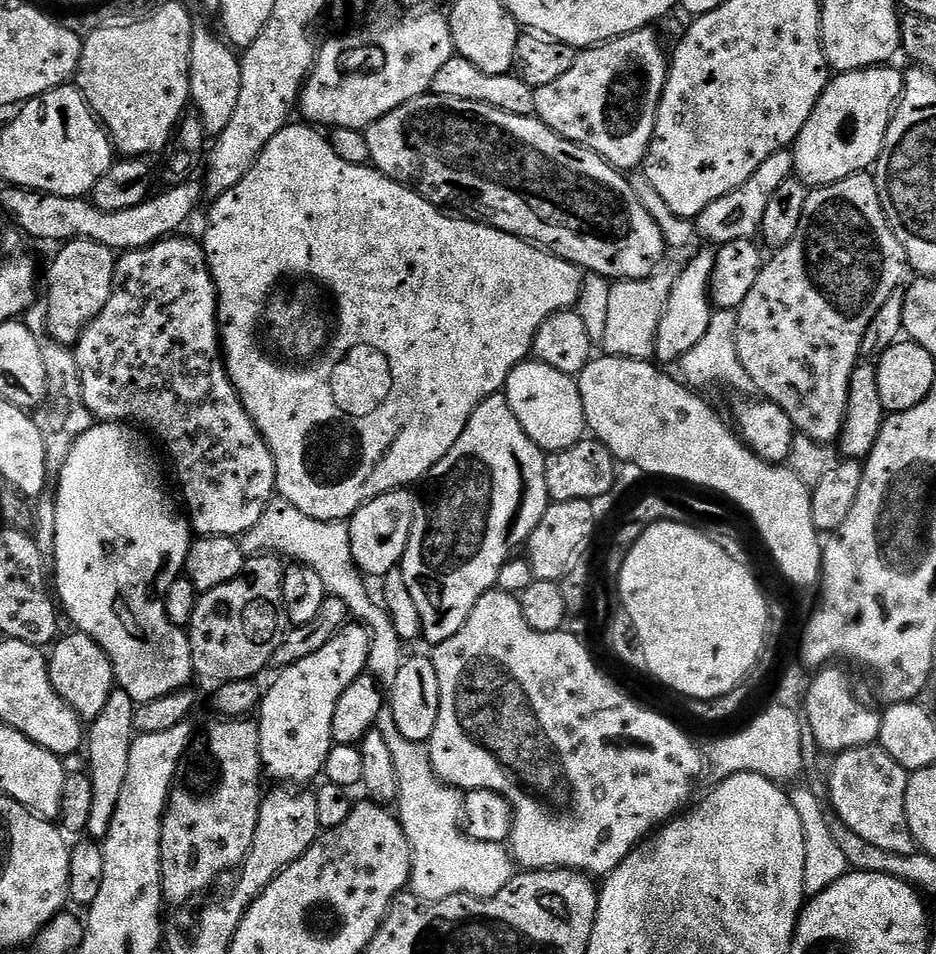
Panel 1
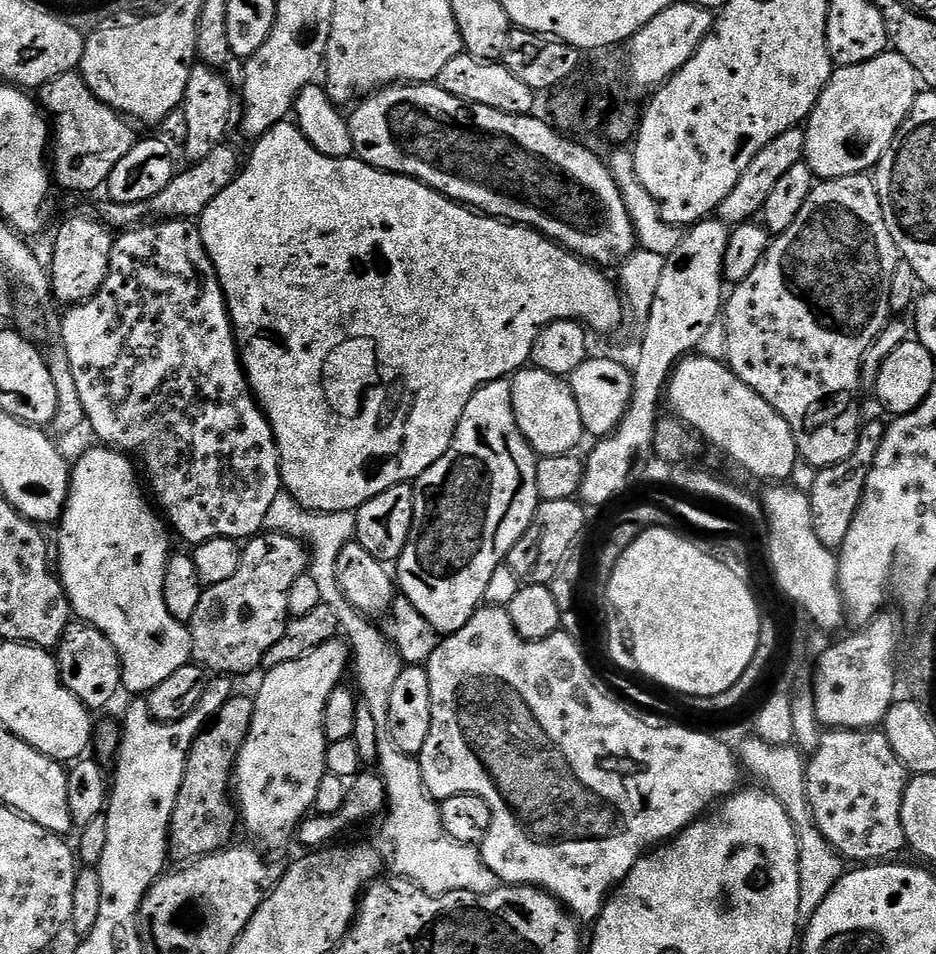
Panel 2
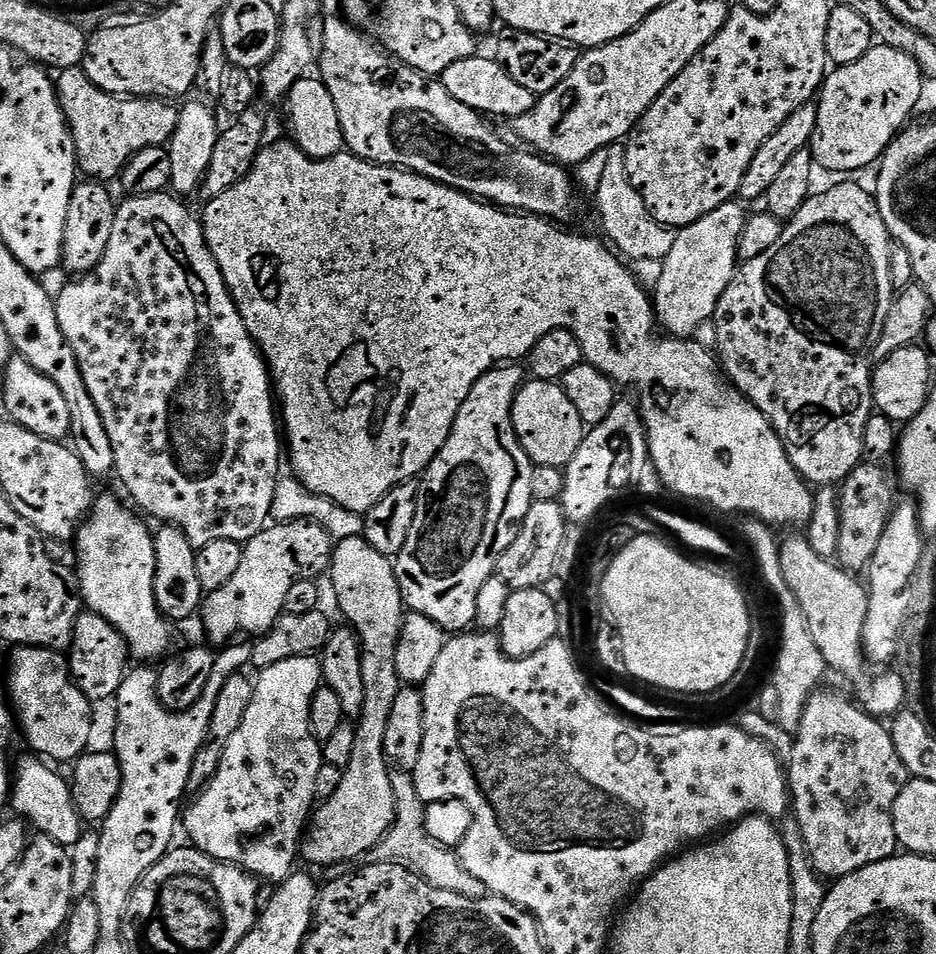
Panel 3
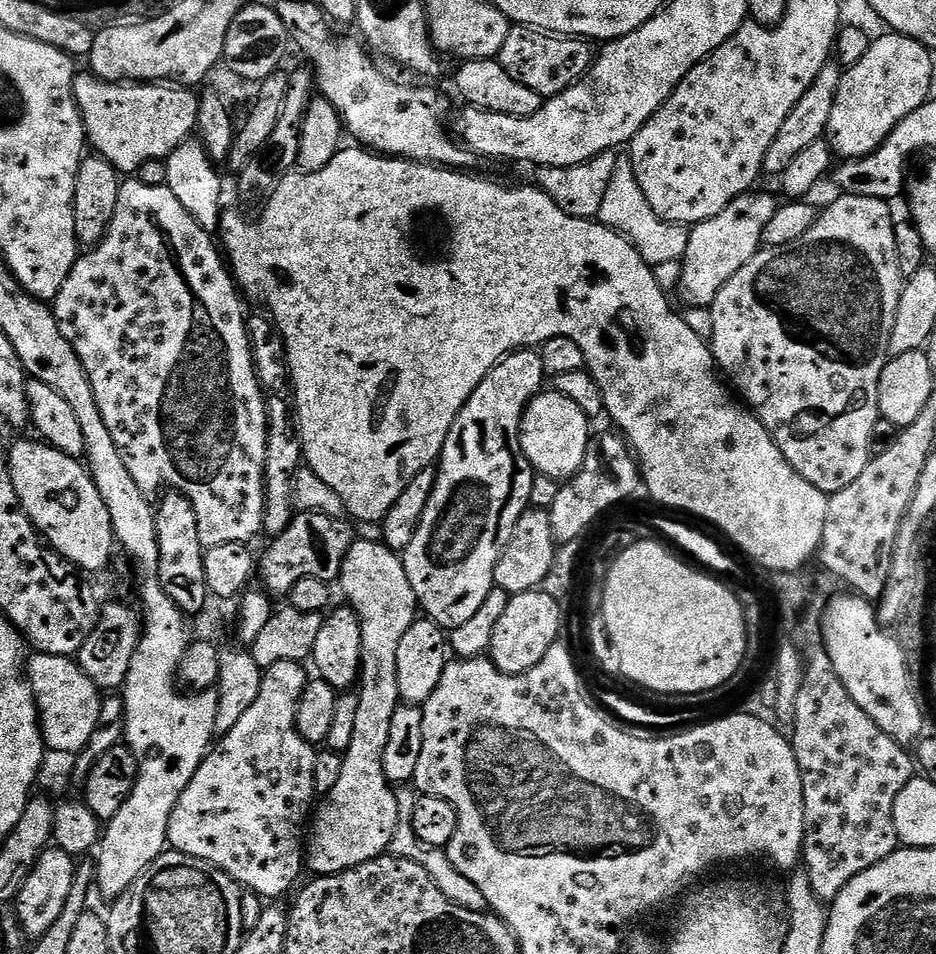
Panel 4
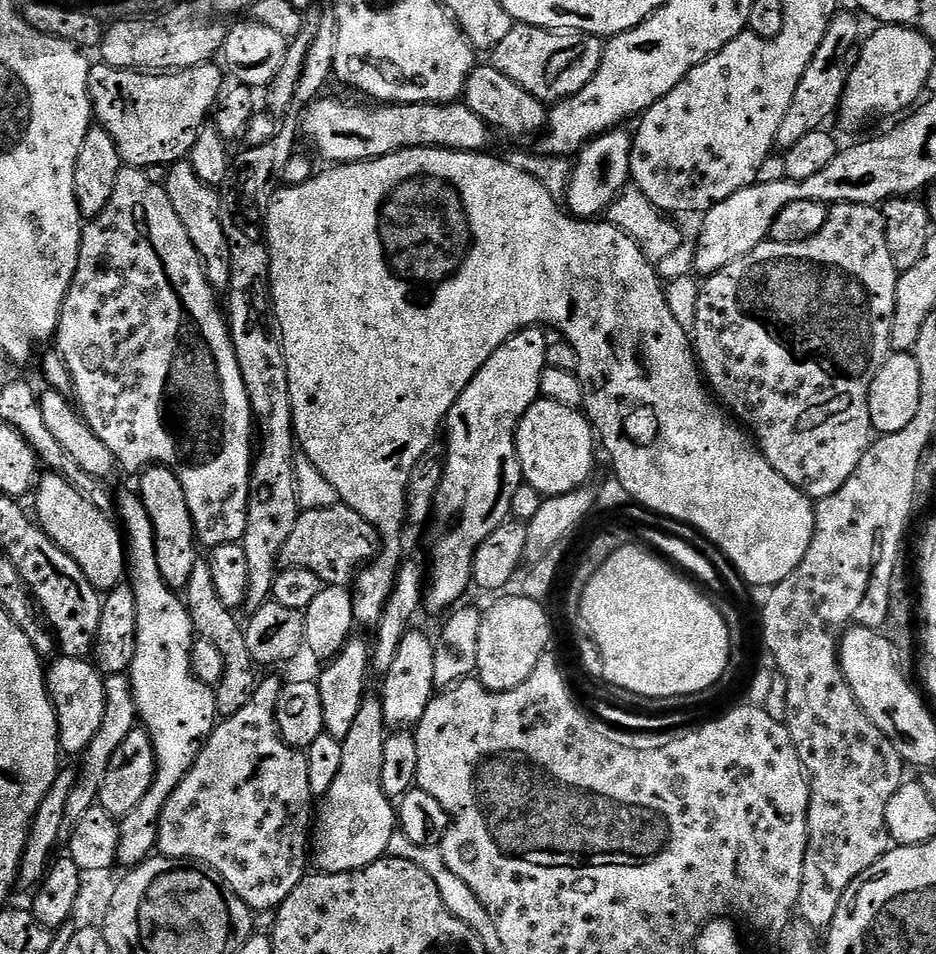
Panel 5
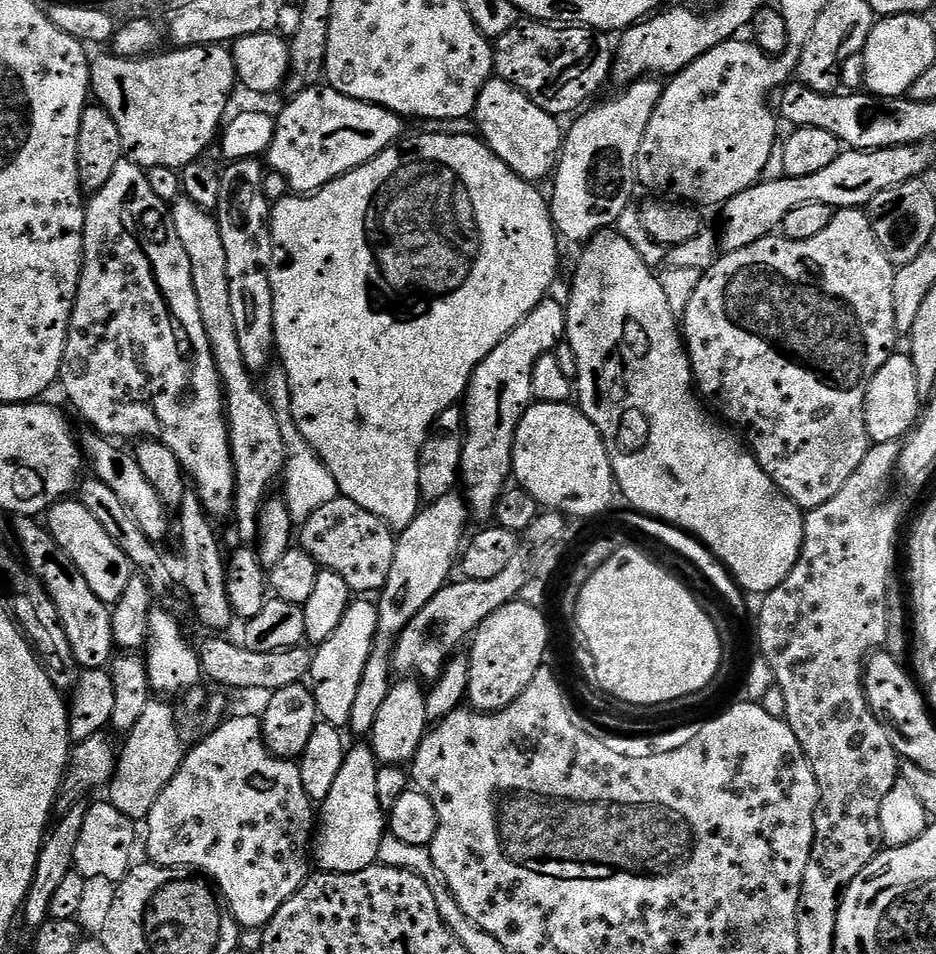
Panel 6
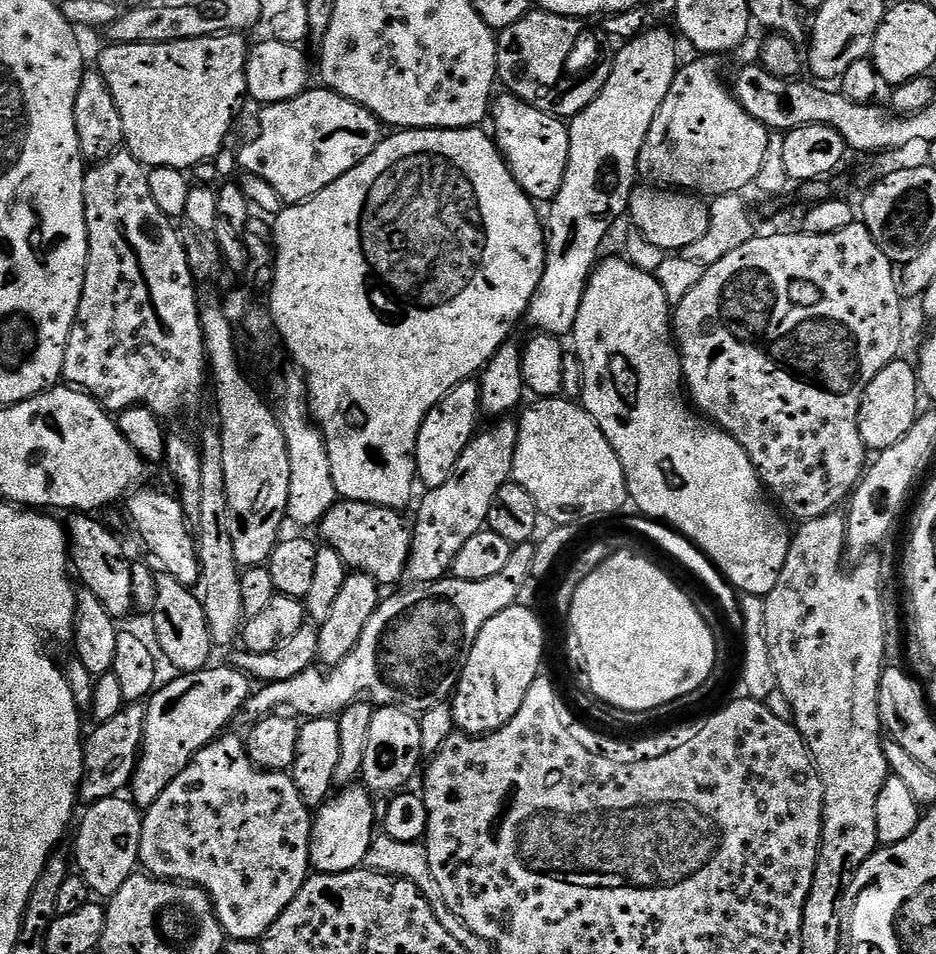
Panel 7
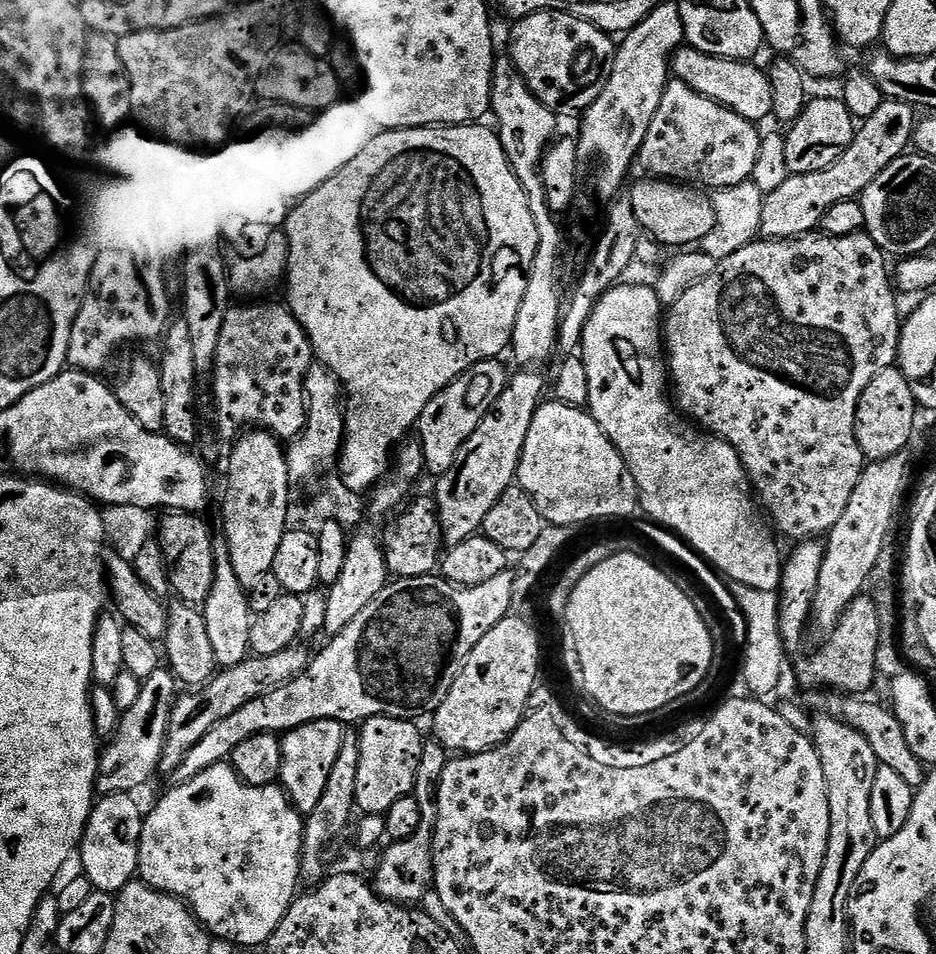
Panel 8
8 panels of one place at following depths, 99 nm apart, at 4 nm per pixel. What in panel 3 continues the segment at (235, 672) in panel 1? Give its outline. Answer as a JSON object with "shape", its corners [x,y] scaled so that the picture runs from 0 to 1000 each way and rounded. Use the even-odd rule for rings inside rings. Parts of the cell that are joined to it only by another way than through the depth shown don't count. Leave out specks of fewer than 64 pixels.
{"shape":[[[328,543],[295,547],[261,570],[259,589],[241,614],[221,622],[216,634],[218,662],[228,676],[243,677],[262,662],[265,669],[285,665],[303,642],[306,622],[316,608],[338,608],[351,599],[357,567],[342,549]]]}

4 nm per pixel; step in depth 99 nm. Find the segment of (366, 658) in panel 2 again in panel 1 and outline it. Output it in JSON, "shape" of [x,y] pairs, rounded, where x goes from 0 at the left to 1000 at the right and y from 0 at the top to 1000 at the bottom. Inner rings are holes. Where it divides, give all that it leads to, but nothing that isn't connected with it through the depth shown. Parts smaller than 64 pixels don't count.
{"shape":[[[292,522],[287,524],[280,543],[276,543],[276,547],[271,547],[269,555],[255,563],[255,567],[262,584],[298,581],[337,597],[344,605],[344,614],[348,614],[350,624],[365,627],[372,636],[373,647],[388,654],[396,665],[392,703],[410,719],[417,719],[421,711],[425,711],[425,702],[429,702],[434,691],[433,672],[425,669],[425,660],[421,660],[413,637],[393,622],[394,609],[378,589],[378,581],[374,577],[374,556],[369,546],[331,543],[331,539],[323,539],[323,535],[308,524]],[[411,740],[402,754],[401,766],[410,770],[417,781],[417,790],[421,794],[421,807],[427,827],[421,843],[421,851],[425,856],[429,870],[440,888],[439,938],[448,943],[463,948],[482,939],[527,939],[545,925],[549,917],[549,903],[546,892],[538,885],[528,883],[511,883],[502,878],[494,867],[496,835],[493,827],[484,826],[466,814],[462,805],[456,779],[438,778],[438,774],[429,774],[425,769],[425,761],[421,757],[418,741]]]}

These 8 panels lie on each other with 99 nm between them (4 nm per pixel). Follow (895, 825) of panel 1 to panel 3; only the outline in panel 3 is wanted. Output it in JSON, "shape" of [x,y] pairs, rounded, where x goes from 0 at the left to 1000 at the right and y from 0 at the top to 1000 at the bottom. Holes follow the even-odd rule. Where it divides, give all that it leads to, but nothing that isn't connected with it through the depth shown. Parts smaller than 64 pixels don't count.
{"shape":[[[872,723],[860,738],[860,746],[857,748],[856,761],[848,770],[846,791],[841,794],[840,808],[842,810],[842,828],[844,831],[844,851],[850,857],[853,866],[857,870],[857,878],[860,881],[863,898],[868,905],[868,911],[881,923],[892,925],[899,922],[901,918],[912,916],[934,904],[950,901],[952,897],[958,896],[959,886],[955,874],[955,841],[959,841],[959,832],[972,817],[968,803],[964,803],[964,795],[959,795],[959,786],[955,786],[955,774],[948,758],[941,757],[937,752],[924,746],[918,737],[905,734],[902,730],[896,730],[893,725],[878,725]]]}

